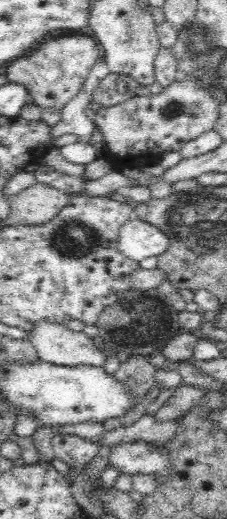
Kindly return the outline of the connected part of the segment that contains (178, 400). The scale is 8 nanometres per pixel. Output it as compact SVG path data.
M179 384L173 396L154 414L160 421L177 420L197 406L207 395L205 388Z

